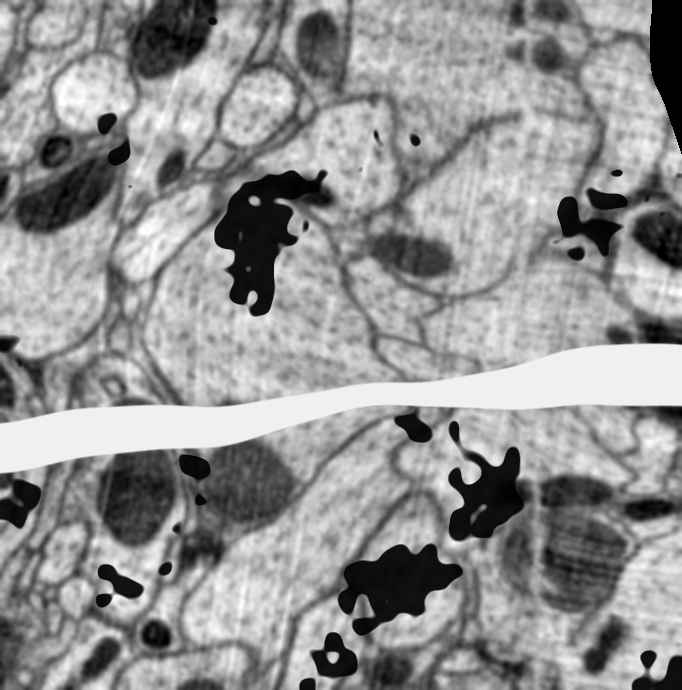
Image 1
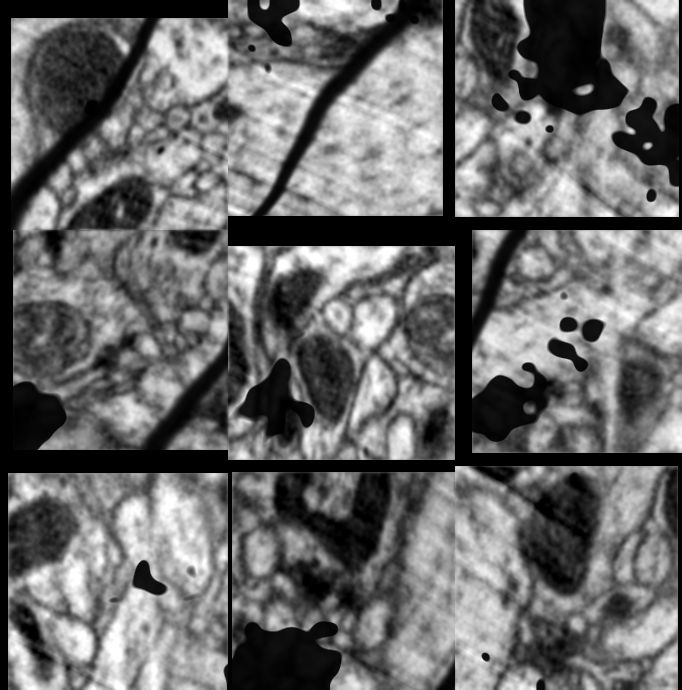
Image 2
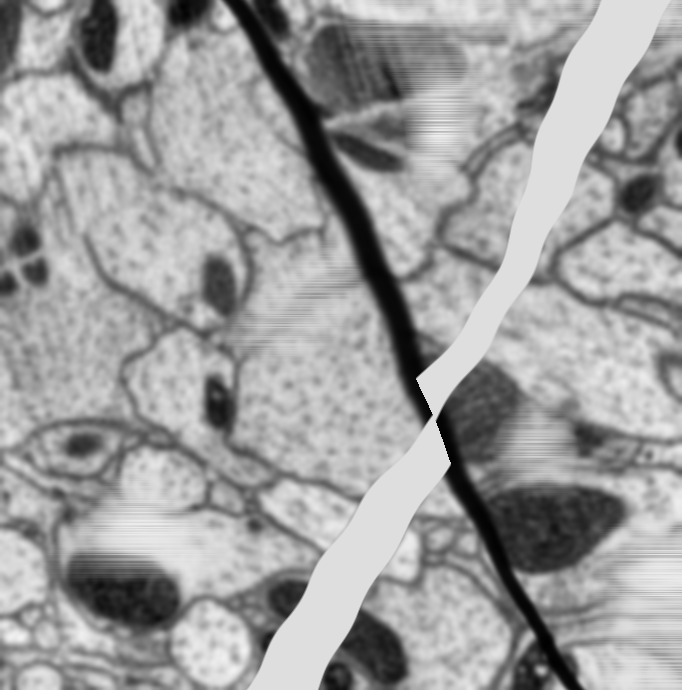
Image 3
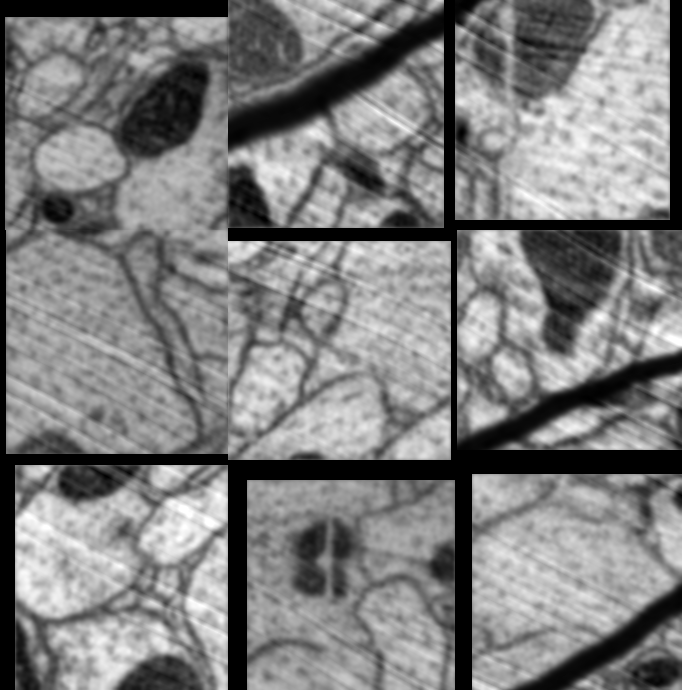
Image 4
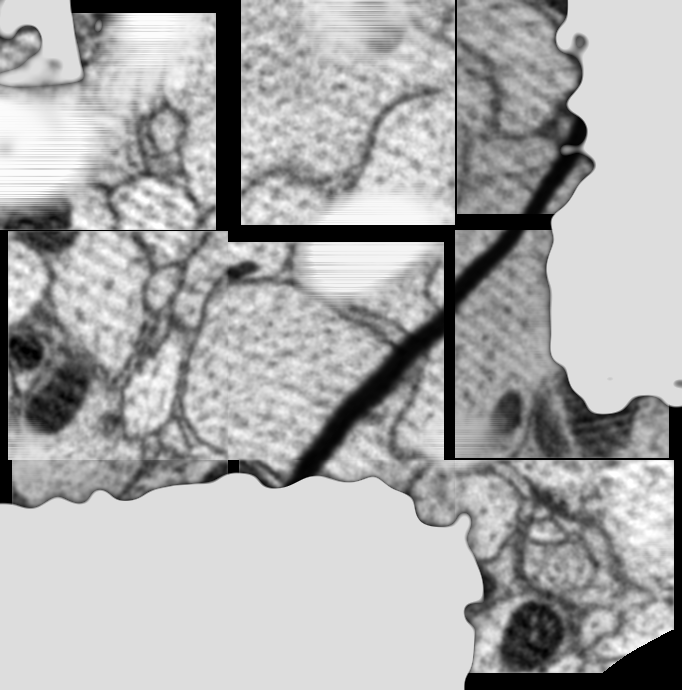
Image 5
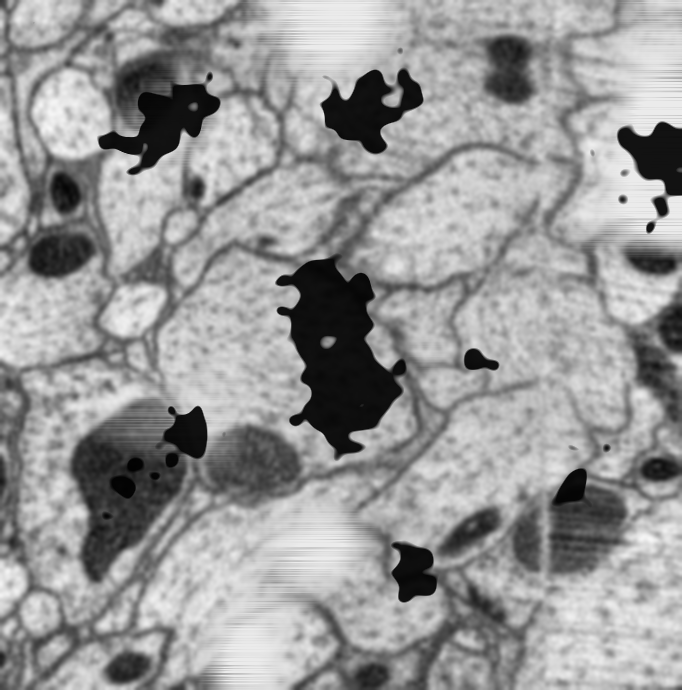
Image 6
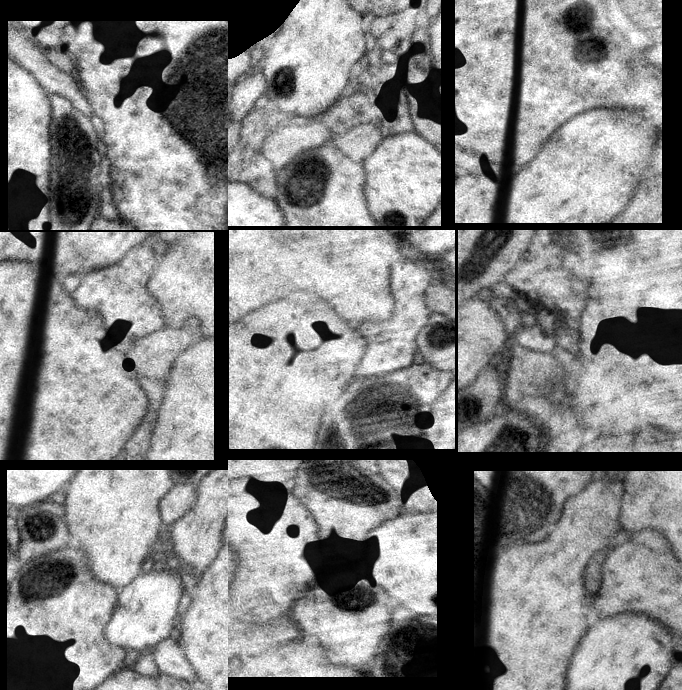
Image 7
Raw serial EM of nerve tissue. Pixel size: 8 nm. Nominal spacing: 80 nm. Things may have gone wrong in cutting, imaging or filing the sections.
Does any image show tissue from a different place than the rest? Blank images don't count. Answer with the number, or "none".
2

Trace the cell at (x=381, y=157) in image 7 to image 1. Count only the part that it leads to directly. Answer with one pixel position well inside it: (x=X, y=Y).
(x=261, y=102)

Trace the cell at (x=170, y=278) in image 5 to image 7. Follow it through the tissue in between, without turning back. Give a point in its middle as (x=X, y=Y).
(x=181, y=498)

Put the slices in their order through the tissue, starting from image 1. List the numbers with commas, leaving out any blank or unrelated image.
1, 3, 4, 5, 6, 7

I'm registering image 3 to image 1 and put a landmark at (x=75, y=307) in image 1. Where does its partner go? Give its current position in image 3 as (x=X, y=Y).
(x=448, y=592)

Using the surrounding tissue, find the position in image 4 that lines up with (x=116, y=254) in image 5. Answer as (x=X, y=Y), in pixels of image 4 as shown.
(x=193, y=187)

